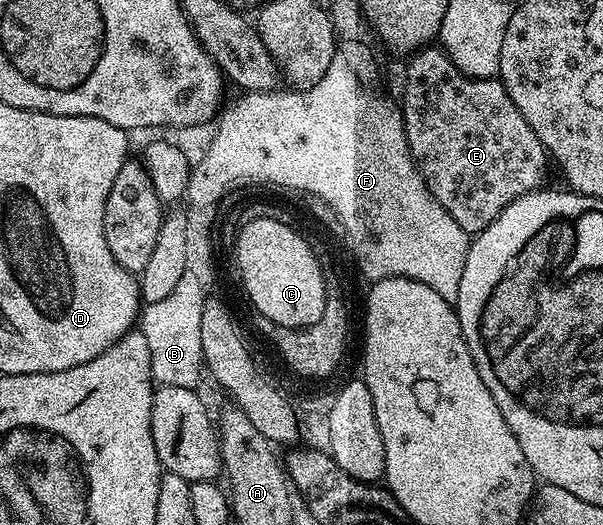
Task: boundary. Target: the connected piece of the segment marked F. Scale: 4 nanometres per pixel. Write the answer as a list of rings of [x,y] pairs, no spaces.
[[[339,54],[331,62],[331,66],[327,66],[327,74],[323,74],[323,78],[319,78],[319,82],[315,82],[315,86],[304,90],[290,91],[288,93],[290,96],[280,96],[280,91],[277,90],[272,92],[242,91],[238,100],[231,101],[232,99],[230,99],[222,107],[214,129],[209,156],[202,163],[203,168],[209,168],[209,171],[207,174],[195,175],[195,180],[189,180],[185,195],[186,201],[189,200],[202,212],[209,212],[211,201],[216,200],[218,194],[225,196],[228,184],[241,184],[244,180],[254,180],[257,184],[278,184],[284,190],[293,188],[310,192],[318,195],[338,216],[339,222],[345,228],[352,259],[355,262],[357,259],[357,264],[355,263],[356,271],[361,271],[366,276],[364,278],[366,281],[376,282],[384,280],[387,276],[402,276],[431,286],[431,290],[435,290],[439,294],[439,298],[450,302],[456,301],[459,294],[459,281],[463,279],[463,266],[467,258],[467,250],[471,243],[470,233],[465,232],[463,226],[459,226],[459,222],[455,222],[455,218],[451,218],[451,214],[447,214],[447,210],[443,210],[443,206],[439,206],[439,202],[427,190],[427,186],[417,169],[417,163],[413,161],[413,155],[407,146],[407,134],[405,133],[405,123],[401,117],[400,107],[394,101],[392,104],[391,101],[384,100],[383,97],[376,96],[373,92],[368,92],[364,87],[368,88],[361,77],[355,74],[349,60],[344,55]]]

